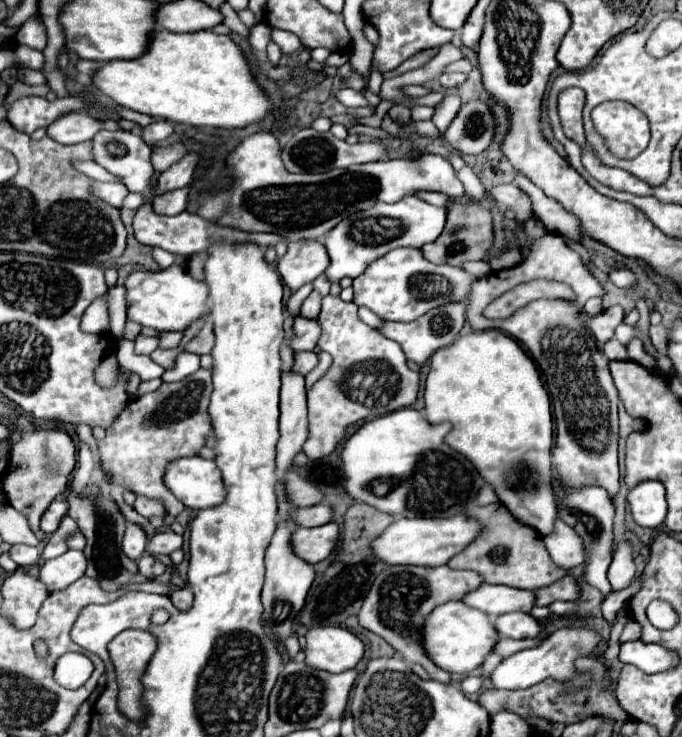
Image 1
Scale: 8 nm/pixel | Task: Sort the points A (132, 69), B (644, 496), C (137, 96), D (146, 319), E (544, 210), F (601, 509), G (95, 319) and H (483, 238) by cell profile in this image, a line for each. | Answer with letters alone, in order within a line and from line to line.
A C
B
D
E
F
G
H

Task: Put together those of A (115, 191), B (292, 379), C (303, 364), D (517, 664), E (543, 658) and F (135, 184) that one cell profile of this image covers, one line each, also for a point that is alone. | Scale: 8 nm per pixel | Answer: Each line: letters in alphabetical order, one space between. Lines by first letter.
A
B
C
D E
F

